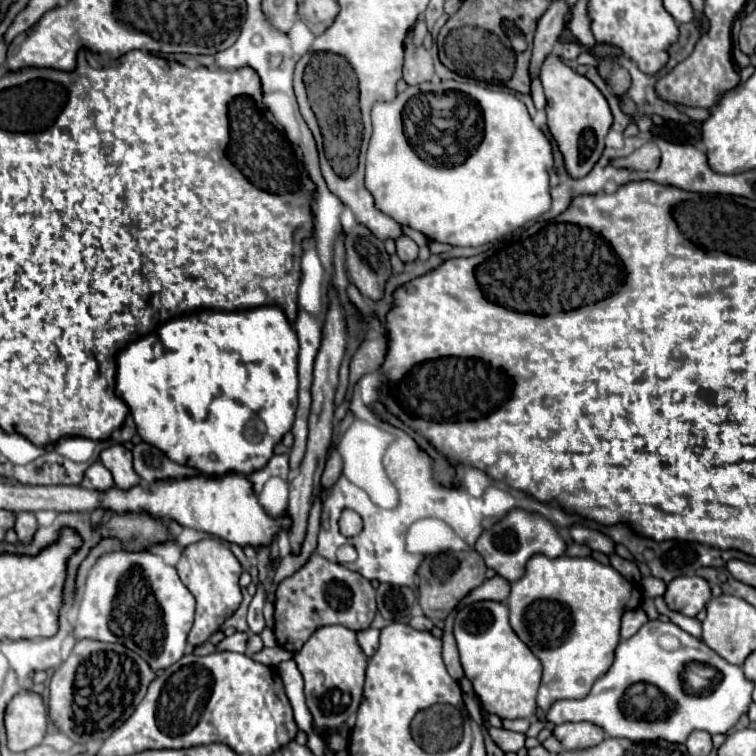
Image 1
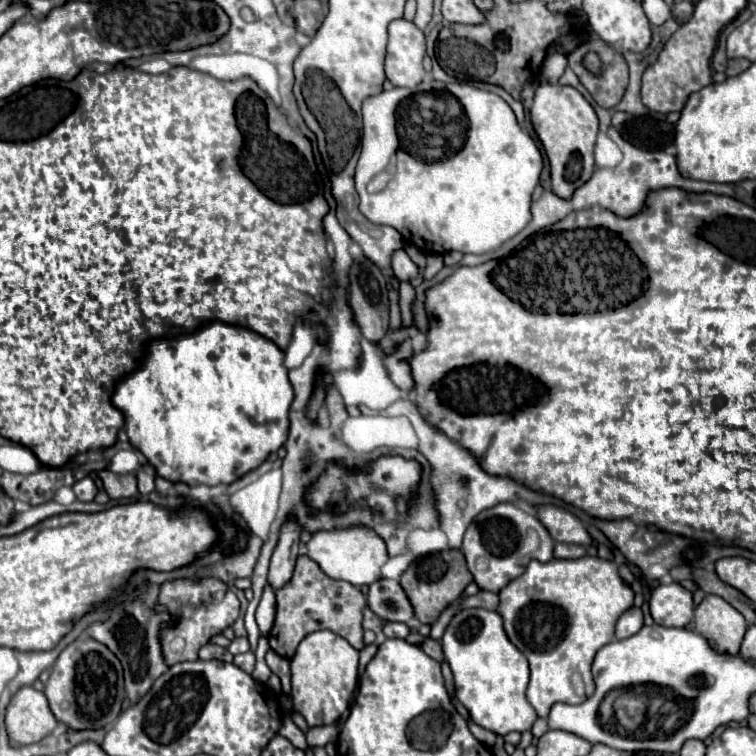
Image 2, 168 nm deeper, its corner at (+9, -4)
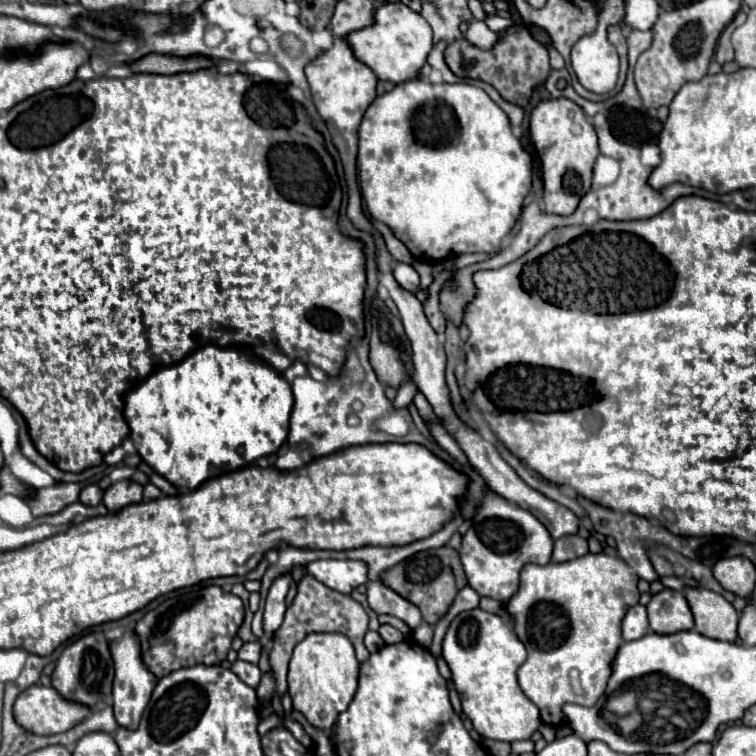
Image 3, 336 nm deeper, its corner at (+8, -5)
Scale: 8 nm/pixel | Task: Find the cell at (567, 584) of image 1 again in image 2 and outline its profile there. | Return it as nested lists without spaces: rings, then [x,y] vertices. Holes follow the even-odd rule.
[[[582,556],[578,560],[550,560],[546,564],[532,560],[522,576],[512,580],[506,588],[500,590],[500,606],[498,614],[504,618],[504,630],[510,642],[528,658],[530,664],[530,682],[528,682],[528,702],[534,706],[540,718],[546,718],[552,704],[566,702],[566,704],[580,704],[584,698],[576,696],[570,688],[570,670],[578,668],[586,682],[586,698],[594,692],[592,680],[592,660],[596,652],[612,642],[616,620],[624,610],[628,610],[634,602],[632,588],[622,580],[618,572],[618,564],[610,560],[602,560],[598,556]],[[546,610],[552,610],[548,618]]]

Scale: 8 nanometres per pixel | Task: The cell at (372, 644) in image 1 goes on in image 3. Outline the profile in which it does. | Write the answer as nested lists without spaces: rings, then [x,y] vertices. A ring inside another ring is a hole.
[[[369,631],[369,633],[365,635],[365,647],[367,647],[369,653],[379,651],[383,645],[385,645],[385,641],[381,639],[381,635],[379,635],[377,631]]]

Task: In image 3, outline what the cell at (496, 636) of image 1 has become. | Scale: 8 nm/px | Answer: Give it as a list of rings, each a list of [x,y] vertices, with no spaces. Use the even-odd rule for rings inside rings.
[[[471,609],[459,613],[443,639],[443,659],[447,661],[455,689],[461,697],[463,713],[471,719],[473,729],[497,741],[529,739],[541,725],[539,709],[525,697],[517,681],[517,669],[525,663],[527,651],[513,633],[511,625],[505,625],[499,615],[483,609]]]

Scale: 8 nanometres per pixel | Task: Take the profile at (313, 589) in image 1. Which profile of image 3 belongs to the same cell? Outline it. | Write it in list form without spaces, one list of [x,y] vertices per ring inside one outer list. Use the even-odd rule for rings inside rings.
[[[305,573],[303,579],[297,585],[297,595],[293,599],[293,603],[289,605],[289,609],[285,611],[285,619],[281,623],[281,627],[275,631],[273,635],[273,649],[269,655],[271,667],[275,671],[275,679],[277,679],[277,695],[283,697],[287,693],[287,669],[289,669],[289,659],[293,655],[293,649],[299,641],[303,641],[309,633],[321,633],[321,631],[329,631],[329,633],[343,633],[345,637],[349,637],[349,641],[355,647],[357,661],[363,663],[369,659],[369,651],[363,645],[363,637],[367,633],[367,613],[361,607],[361,603],[357,603],[353,597],[343,595],[339,591],[329,589],[327,585],[319,583],[313,575]]]

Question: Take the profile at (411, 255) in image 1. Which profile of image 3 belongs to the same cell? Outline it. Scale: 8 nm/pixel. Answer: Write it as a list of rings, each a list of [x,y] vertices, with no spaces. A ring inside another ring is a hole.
[[[395,263],[393,275],[397,279],[397,283],[409,291],[417,291],[419,289],[419,273],[413,269],[413,265],[409,263]]]

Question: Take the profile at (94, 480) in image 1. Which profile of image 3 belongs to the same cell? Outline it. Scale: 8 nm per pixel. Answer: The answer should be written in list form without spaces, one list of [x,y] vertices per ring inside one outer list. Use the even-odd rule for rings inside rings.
[[[87,485],[87,487],[81,489],[79,501],[83,505],[99,505],[101,503],[101,497],[103,497],[103,491],[97,485]]]

